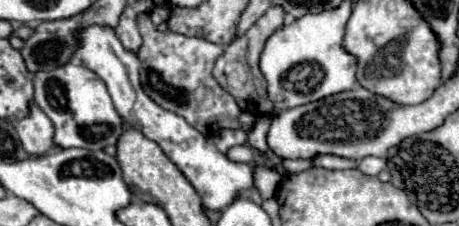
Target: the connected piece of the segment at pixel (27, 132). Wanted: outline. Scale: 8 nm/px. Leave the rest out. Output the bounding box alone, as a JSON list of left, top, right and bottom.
[16,103,54,157]

